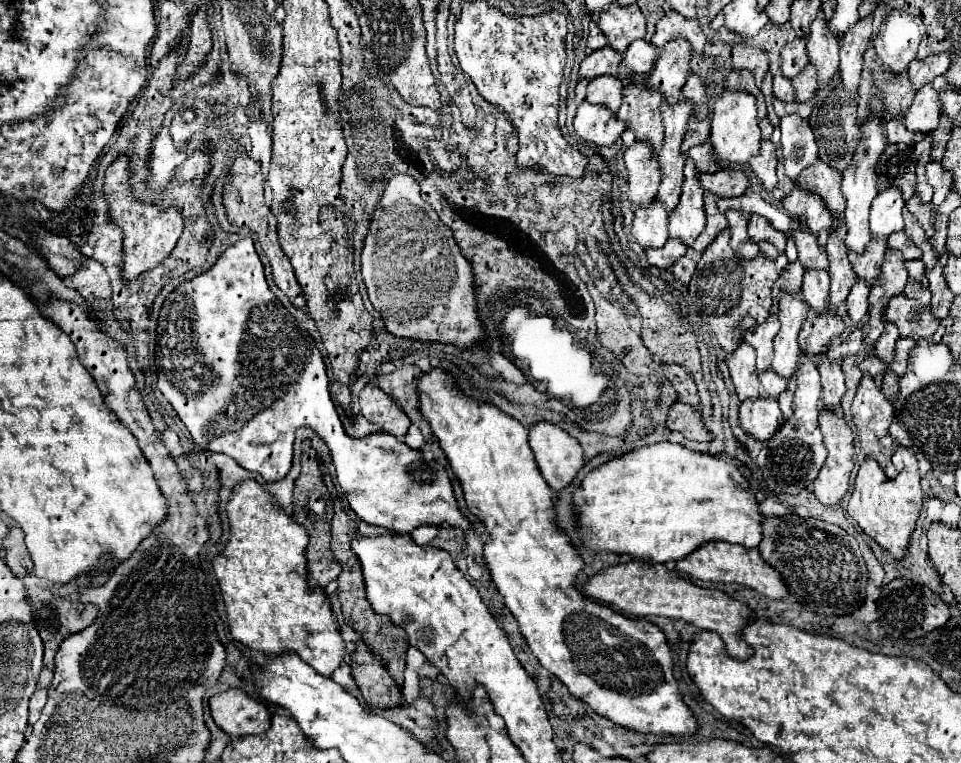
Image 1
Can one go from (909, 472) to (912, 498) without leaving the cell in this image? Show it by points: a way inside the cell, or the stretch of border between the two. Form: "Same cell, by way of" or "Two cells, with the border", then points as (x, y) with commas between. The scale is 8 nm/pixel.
Same cell, by way of (904, 485)

